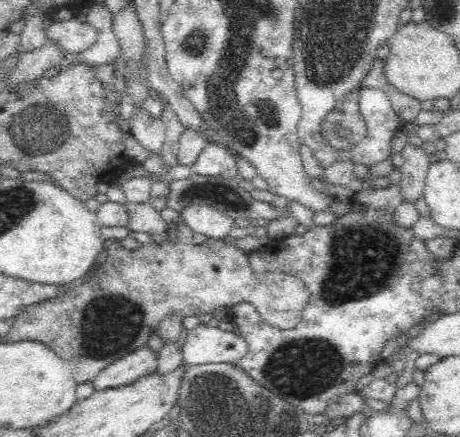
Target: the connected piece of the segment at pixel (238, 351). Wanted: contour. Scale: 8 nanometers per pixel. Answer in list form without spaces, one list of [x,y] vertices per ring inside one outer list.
[[[201,324],[182,337],[184,365],[235,364],[249,350],[247,341],[231,331]]]

